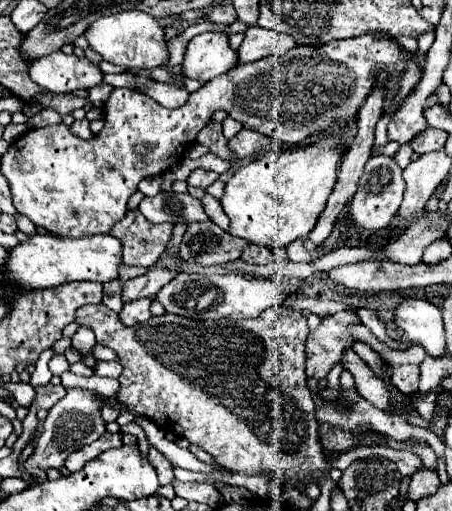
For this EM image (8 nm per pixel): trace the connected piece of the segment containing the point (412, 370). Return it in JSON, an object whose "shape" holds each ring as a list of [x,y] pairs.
{"shape":[[[365,325],[353,327],[355,329],[355,337],[363,343],[367,343],[373,351],[377,351],[391,367],[391,381],[395,383],[395,387],[403,393],[415,393],[417,385],[419,385],[419,365],[423,363],[423,359],[427,355],[423,355],[423,349],[419,347],[409,347],[405,351],[397,351],[387,347],[385,343],[381,343]]]}

